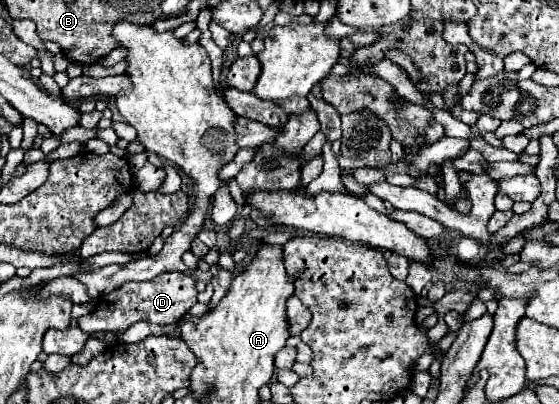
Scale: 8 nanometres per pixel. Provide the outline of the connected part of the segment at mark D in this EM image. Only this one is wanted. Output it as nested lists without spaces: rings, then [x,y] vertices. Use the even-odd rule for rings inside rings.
[[[164,273],[144,283],[124,283],[122,287],[114,289],[108,295],[98,297],[96,307],[92,313],[78,319],[78,327],[86,333],[92,331],[126,331],[136,321],[150,321],[150,323],[178,323],[182,315],[198,301],[196,299],[196,279],[188,273]]]

